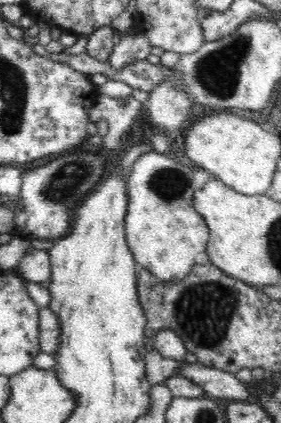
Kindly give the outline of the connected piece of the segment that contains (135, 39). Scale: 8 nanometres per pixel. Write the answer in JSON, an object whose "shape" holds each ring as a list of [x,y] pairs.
{"shape":[[[141,32],[138,34],[125,33],[119,44],[114,44],[113,51],[107,60],[114,70],[122,70],[126,66],[139,61],[147,60],[153,46]]]}

